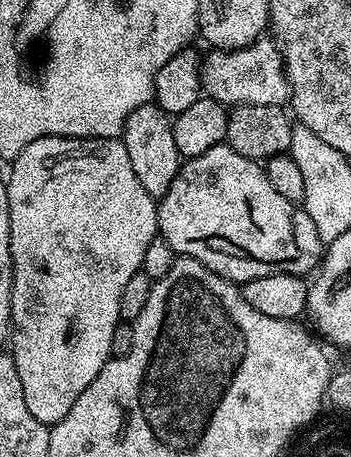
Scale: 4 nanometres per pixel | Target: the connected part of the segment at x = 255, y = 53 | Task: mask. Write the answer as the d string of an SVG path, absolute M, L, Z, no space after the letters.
M262 39L246 49L213 49L206 52L201 65L201 88L204 96L226 107L234 105L280 105L290 100L289 81L285 78L285 62L273 39Z

